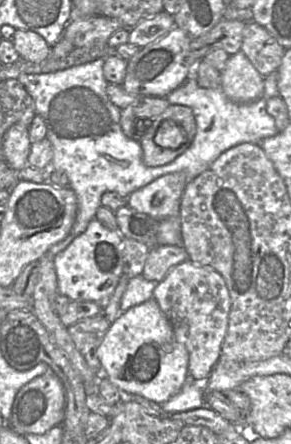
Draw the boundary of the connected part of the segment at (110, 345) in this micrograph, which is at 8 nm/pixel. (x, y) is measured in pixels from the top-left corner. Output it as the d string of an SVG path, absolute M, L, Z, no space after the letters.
M151 298L117 317L97 350L108 380L122 393L143 396L162 404L188 380L189 353L177 341L173 327L158 302Z

